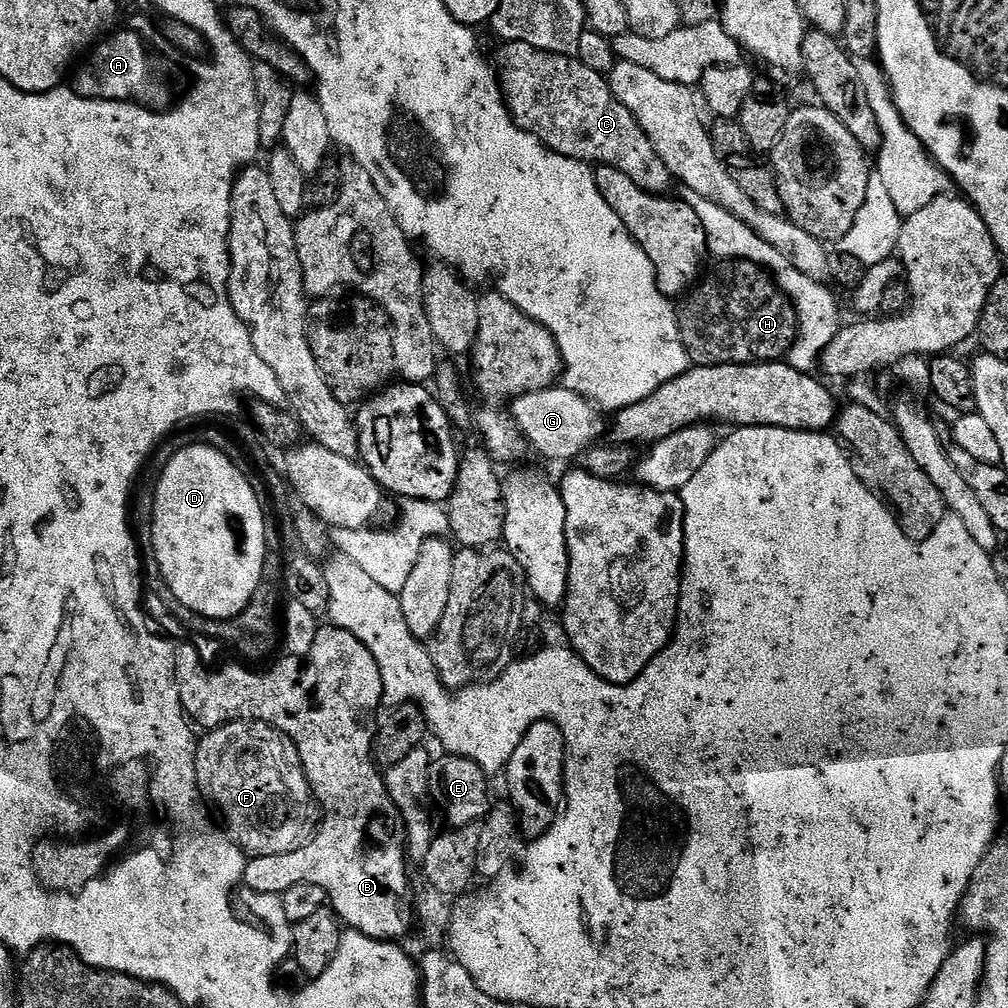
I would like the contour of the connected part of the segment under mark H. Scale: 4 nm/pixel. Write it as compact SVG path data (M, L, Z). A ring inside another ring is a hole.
M721 260L715 266L717 268L709 276L707 273L678 304L676 321L680 331L680 341L689 361L696 366L771 364L783 361L798 330L796 307L788 299L788 295L776 285L768 269L754 262Z

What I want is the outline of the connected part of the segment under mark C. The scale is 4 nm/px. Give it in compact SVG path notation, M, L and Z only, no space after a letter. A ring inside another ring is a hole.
M509 40L499 45L501 48L496 52L496 60L494 59L494 71L500 81L500 90L504 93L504 103L508 105L508 112L512 116L512 121L519 126L523 132L528 132L532 136L537 136L539 140L546 145L549 152L557 152L571 160L582 160L589 166L603 166L613 168L614 170L622 170L622 174L626 174L626 178L630 178L630 182L634 182L642 190L653 194L667 193L667 188L674 184L670 170L666 166L666 162L662 162L658 158L658 154L654 150L654 146L650 142L650 138L646 138L646 134L638 126L638 122L630 110L626 110L626 106L622 106L622 102L618 102L618 98L612 94L612 85L606 79L606 76L595 70L590 70L584 66L583 62L575 56L559 56L553 52L546 50L538 50L534 46L530 46L526 42L518 42L517 40Z

